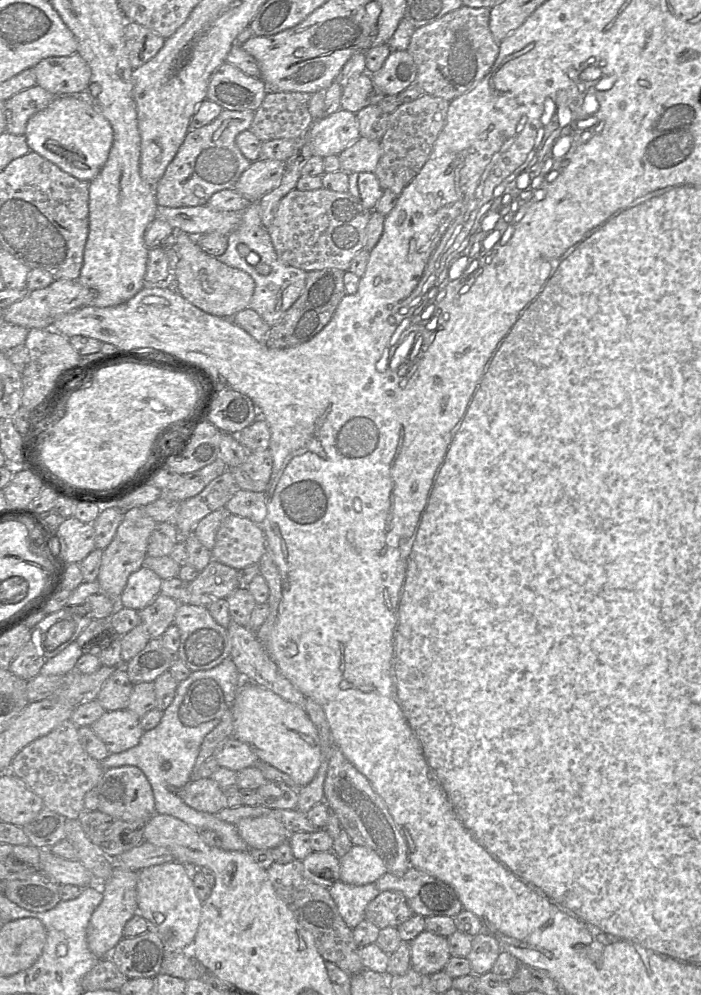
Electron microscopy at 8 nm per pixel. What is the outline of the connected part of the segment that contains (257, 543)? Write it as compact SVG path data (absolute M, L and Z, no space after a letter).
M231 513L225 518L211 550L212 559L237 570L258 563L265 551L265 533L260 525Z

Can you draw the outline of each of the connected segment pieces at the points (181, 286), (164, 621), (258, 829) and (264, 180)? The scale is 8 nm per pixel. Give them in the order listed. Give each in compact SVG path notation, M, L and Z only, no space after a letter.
M177 232L177 241L173 248L179 256L179 262L172 273L174 288L188 302L204 312L221 318L233 318L236 313L249 307L255 282L246 272L227 266L202 251L196 237Z
M159 594L150 604L139 611L140 621L146 626L151 638L160 638L174 622L180 603L163 594Z
M274 817L242 818L236 827L250 849L274 849L290 839L282 822Z
M259 159L251 162L242 173L234 189L242 194L251 203L275 188L285 171L285 161Z

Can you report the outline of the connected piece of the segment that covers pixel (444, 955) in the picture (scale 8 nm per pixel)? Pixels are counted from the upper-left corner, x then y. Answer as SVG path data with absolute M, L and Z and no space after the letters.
M424 930L410 942L411 968L419 974L431 975L444 969L451 957L448 940Z

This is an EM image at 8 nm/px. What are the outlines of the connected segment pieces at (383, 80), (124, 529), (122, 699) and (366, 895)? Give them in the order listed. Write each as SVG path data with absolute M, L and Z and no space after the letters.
M407 50L391 51L382 68L370 75L386 95L398 95L416 81L417 66Z
M134 507L124 512L114 538L103 550L100 571L97 582L104 593L114 601L118 601L124 590L128 577L142 567L147 556L149 537L155 528L156 522L144 512L144 507Z
M117 666L102 686L96 700L106 711L127 709L133 687L124 666Z
M340 880L329 887L329 892L341 917L351 929L365 920L367 905L380 894L375 883L352 885Z

